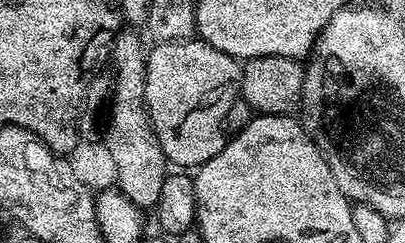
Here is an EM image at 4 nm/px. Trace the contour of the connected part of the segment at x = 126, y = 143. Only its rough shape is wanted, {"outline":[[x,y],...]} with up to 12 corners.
{"outline":[[113,39],[103,137],[118,190],[156,206],[169,162],[146,109],[147,51]]}

